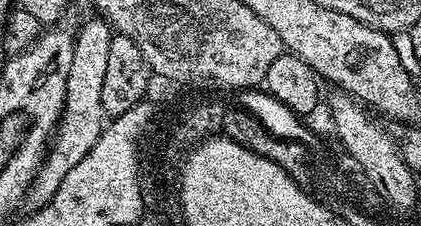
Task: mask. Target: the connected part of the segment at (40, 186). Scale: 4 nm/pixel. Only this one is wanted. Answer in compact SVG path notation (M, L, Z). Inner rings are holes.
M102 17L90 19L82 28L77 28L72 49L72 65L68 68L68 89L64 95L64 109L58 119L58 128L53 133L46 158L43 159L32 185L28 189L24 203L27 208L37 209L48 205L60 189L60 181L68 177L71 169L76 169L84 157L96 145L102 136L104 112L102 110L102 93L104 76L108 65L108 49L112 46L115 32Z

